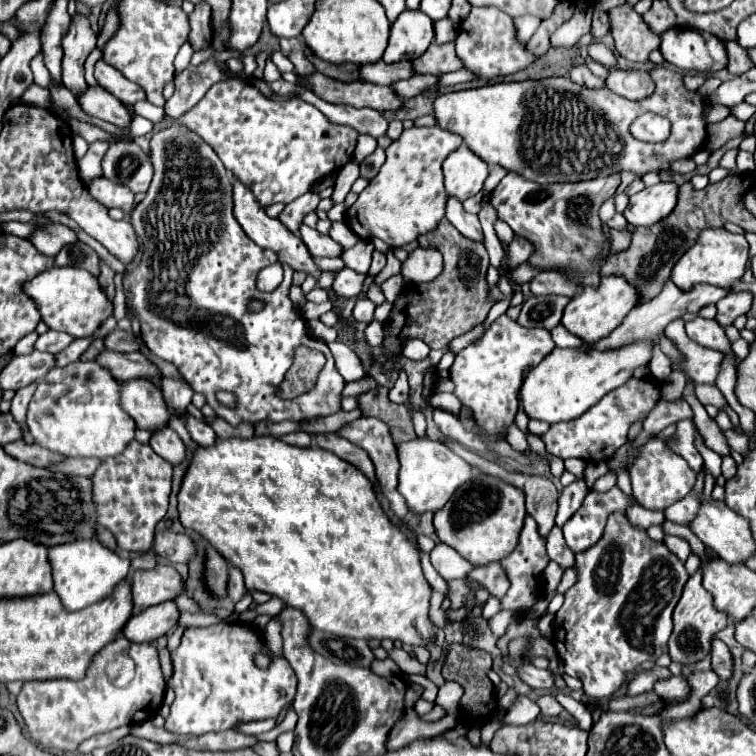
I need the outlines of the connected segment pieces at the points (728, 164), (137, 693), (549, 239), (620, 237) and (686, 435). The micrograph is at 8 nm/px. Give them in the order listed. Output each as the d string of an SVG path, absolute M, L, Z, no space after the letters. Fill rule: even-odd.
M738 147L728 149L728 151L724 153L722 161L720 161L720 165L722 165L722 167L730 169L730 175L736 175L736 173L738 173L738 171L736 171L736 155L738 155Z
M116 637L112 645L106 645L88 667L88 673L82 681L70 679L54 679L54 681L28 681L22 685L18 695L18 711L26 723L30 737L40 743L44 749L60 749L60 751L76 751L80 741L112 731L120 725L140 723L154 713L158 713L164 699L164 677L160 671L158 651L150 643L132 643L126 637ZM126 653L136 663L136 677L128 687L114 687L104 667L116 655Z
M508 173L498 187L492 191L492 205L498 211L498 219L506 221L514 233L518 233L520 237L526 237L534 243L536 251L534 255L528 259L532 265L536 267L562 267L566 271L572 271L576 277L580 277L582 285L598 285L600 281L600 265L602 261L600 251L602 251L602 241L604 241L604 233L602 233L602 221L598 217L598 209L600 205L612 197L616 193L620 185L620 175L608 175L608 177L596 177L592 181L578 181L578 183L552 183L552 185L538 185L534 181L528 181L516 173Z
M628 223L628 227L626 227L624 231L610 229L610 231L608 231L610 253L616 253L616 251L622 251L622 249L628 249L630 239L632 239L632 233L634 233L634 225L630 225L630 223Z
M684 419L684 421L678 421L676 425L676 433L674 433L674 443L668 447L672 453L684 457L688 463L690 463L690 469L698 475L700 473L700 467L704 465L700 453L696 451L694 447L694 421L692 419Z

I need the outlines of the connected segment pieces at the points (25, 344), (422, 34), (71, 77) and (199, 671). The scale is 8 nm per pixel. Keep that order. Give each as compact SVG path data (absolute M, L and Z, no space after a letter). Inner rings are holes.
M35 331L24 336L14 347L14 354L16 356L30 354L34 350L34 344L38 337L39 335Z
M402 11L392 23L390 41L384 51L386 63L396 63L402 59L420 57L434 39L434 25L422 11Z
M76 13L70 19L68 33L64 33L64 59L62 59L62 83L74 93L80 95L86 89L84 81L84 61L96 45L96 33L90 27L86 15Z
M220 621L210 627L188 627L182 635L180 647L176 649L176 653L172 653L174 671L170 677L170 687L174 689L176 699L170 707L170 719L166 719L166 729L182 735L188 735L188 733L204 735L208 731L234 729L244 721L278 717L280 709L290 705L294 699L296 675L288 665L288 661L282 657L272 657L272 665L268 669L258 669L254 665L256 653L270 655L264 645L264 637L256 627L246 627L246 625L228 623L228 621ZM280 691L286 691L286 695L282 697Z

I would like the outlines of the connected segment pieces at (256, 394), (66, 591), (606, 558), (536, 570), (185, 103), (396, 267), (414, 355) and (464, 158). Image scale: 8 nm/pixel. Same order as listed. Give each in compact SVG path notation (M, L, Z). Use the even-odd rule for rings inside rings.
M170 127L166 131L154 133L150 141L150 159L154 165L154 179L146 197L128 215L128 221L132 223L140 241L140 249L136 257L126 265L122 283L128 319L136 317L140 321L140 331L146 347L160 359L176 365L192 389L202 393L214 413L230 425L238 425L242 421L258 423L262 419L308 421L312 417L340 411L340 391L346 381L336 371L332 353L328 351L326 343L308 335L306 323L300 319L288 297L294 273L292 267L284 265L284 281L274 293L260 293L256 289L258 271L278 263L278 257L276 253L264 251L256 243L248 241L246 233L236 223L232 215L232 175L228 169L224 169L214 149L186 127ZM254 299L264 303L262 311L248 311L248 303ZM298 345L308 345L324 353L326 365L318 375L318 383L312 391L292 401L284 401L276 397L276 389L292 365L294 347ZM220 389L238 397L236 409L226 409L216 401L216 391Z
M96 539L70 541L68 545L52 547L50 563L52 563L52 575L54 575L54 591L58 593L58 597L62 599L62 605L68 611L78 611L82 607L102 601L102 597L108 597L112 589L118 585L118 581L126 579L130 571L130 559L120 557L118 553L104 547Z
M620 515L618 521L608 521L602 539L592 547L576 555L578 581L566 591L566 601L556 613L554 647L564 665L566 675L582 681L582 689L590 699L610 699L644 661L656 661L668 651L668 639L672 633L672 611L682 595L688 573L684 563L668 551L664 543L648 539L646 531L636 529Z
M526 517L524 529L520 533L520 543L518 547L500 561L500 567L504 569L504 573L508 573L508 581L510 581L510 589L508 593L500 599L502 609L514 609L514 611L530 611L538 599L540 599L540 577L542 571L548 565L548 555L546 555L546 545L544 539L538 533L538 525L532 517Z
M208 59L196 67L190 65L180 75L176 75L174 79L176 93L166 101L164 111L168 117L180 117L188 109L192 109L192 105L196 105L214 83L230 81L230 79L244 79L244 77L246 77L244 71L238 71L238 73L226 71L218 67L214 59Z
M392 247L388 249L388 253L386 253L386 257L388 257L388 263L386 263L386 267L374 277L374 281L380 285L384 279L388 279L388 277L392 277L392 275L398 275L400 273L400 261L394 257L394 253L392 253Z
M410 339L402 351L402 355L412 361L422 361L428 357L428 353L430 353L430 347L422 339Z
M466 145L450 153L444 161L444 185L450 197L464 201L482 191L488 177L488 165L476 157Z

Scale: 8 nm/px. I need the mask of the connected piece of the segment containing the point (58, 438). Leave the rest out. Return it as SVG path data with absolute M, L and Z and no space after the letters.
M76 361L72 369L54 367L36 387L28 405L28 429L34 443L62 457L106 459L122 453L134 439L136 423L120 405L120 385L96 361Z

